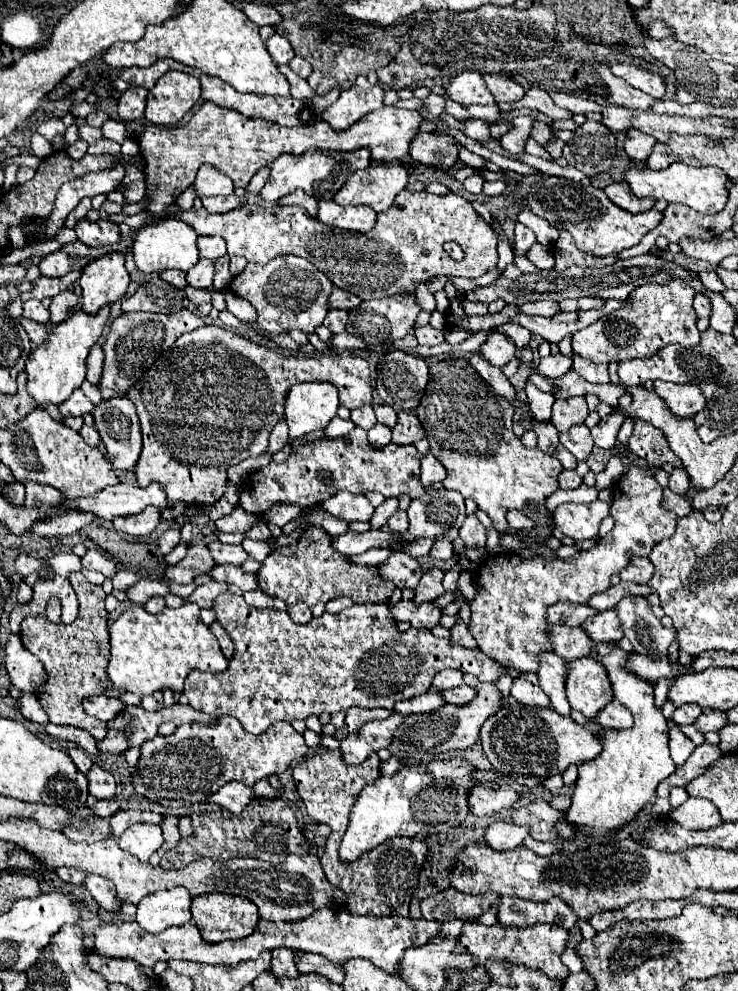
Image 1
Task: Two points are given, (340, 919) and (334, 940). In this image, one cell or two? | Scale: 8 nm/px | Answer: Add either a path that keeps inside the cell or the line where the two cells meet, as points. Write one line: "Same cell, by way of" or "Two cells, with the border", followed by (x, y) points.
Same cell, by way of (343, 930)

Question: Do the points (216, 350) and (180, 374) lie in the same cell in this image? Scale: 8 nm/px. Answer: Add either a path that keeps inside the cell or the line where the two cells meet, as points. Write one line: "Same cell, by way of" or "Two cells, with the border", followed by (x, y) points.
Same cell, by way of (194, 353)

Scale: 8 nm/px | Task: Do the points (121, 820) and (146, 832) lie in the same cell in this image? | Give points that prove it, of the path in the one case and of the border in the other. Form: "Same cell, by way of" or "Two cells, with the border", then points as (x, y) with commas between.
Two cells, with the border (118, 842), (119, 837), (123, 834), (123, 831), (125, 831), (125, 829), (128, 829), (131, 825), (134, 825), (135, 823), (147, 822), (160, 824)

